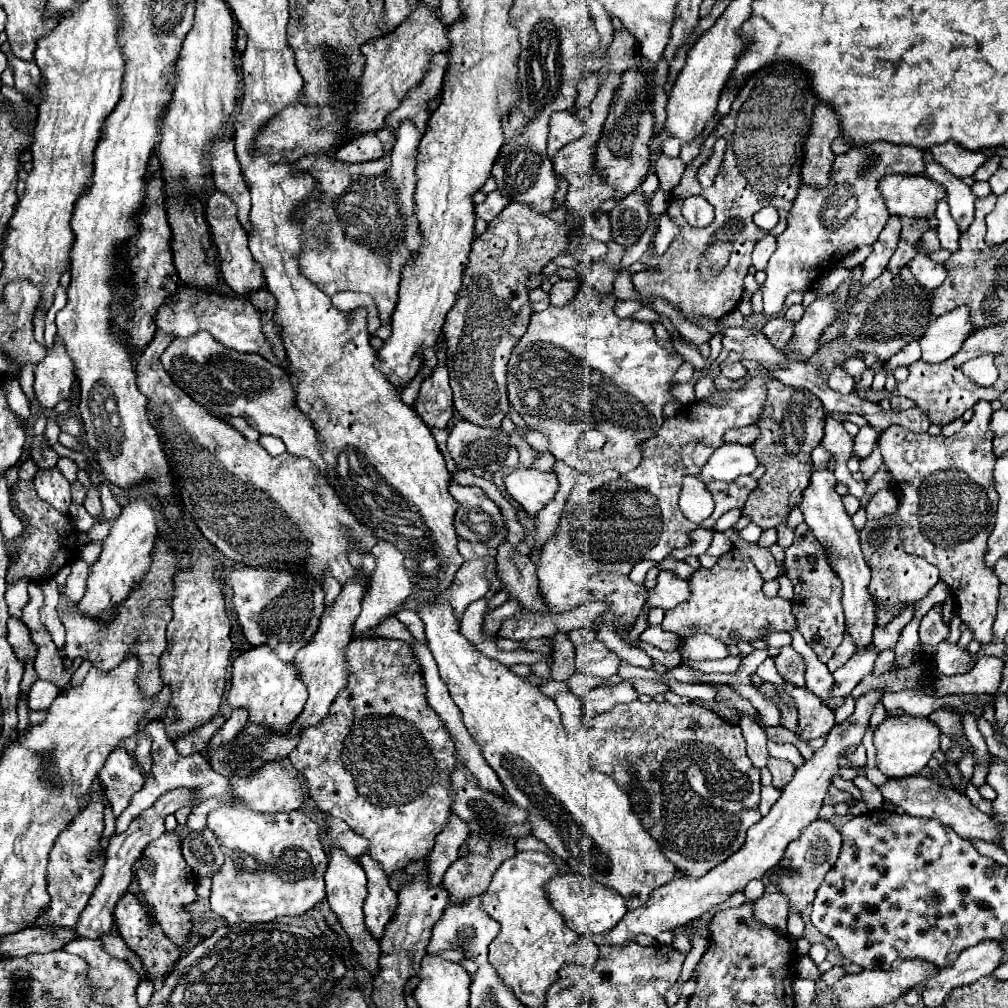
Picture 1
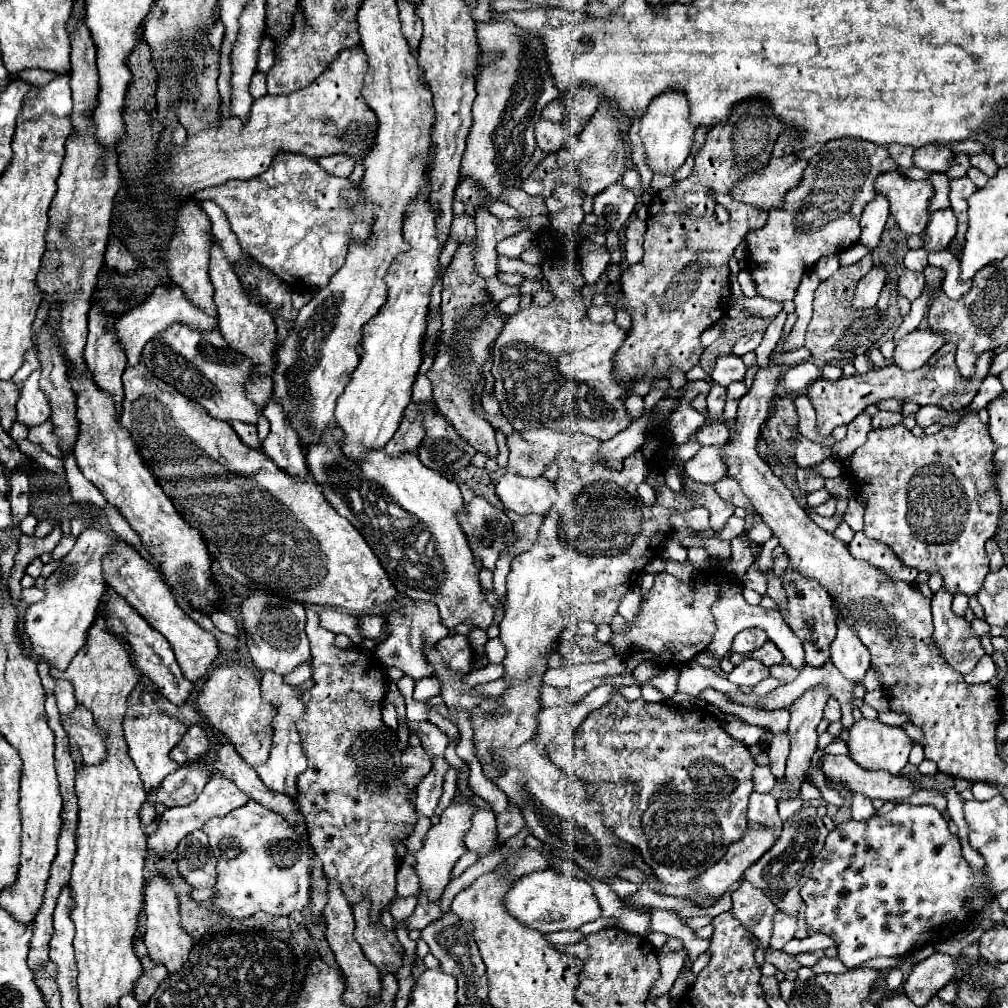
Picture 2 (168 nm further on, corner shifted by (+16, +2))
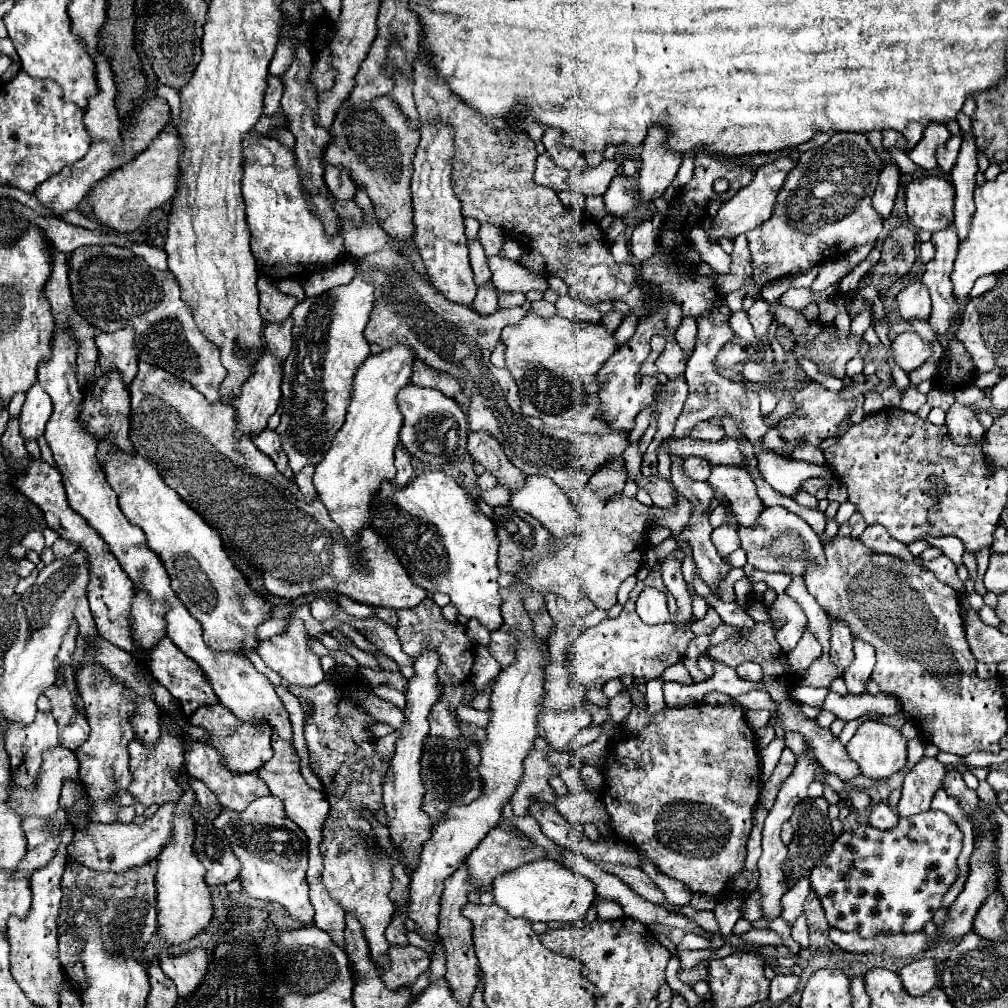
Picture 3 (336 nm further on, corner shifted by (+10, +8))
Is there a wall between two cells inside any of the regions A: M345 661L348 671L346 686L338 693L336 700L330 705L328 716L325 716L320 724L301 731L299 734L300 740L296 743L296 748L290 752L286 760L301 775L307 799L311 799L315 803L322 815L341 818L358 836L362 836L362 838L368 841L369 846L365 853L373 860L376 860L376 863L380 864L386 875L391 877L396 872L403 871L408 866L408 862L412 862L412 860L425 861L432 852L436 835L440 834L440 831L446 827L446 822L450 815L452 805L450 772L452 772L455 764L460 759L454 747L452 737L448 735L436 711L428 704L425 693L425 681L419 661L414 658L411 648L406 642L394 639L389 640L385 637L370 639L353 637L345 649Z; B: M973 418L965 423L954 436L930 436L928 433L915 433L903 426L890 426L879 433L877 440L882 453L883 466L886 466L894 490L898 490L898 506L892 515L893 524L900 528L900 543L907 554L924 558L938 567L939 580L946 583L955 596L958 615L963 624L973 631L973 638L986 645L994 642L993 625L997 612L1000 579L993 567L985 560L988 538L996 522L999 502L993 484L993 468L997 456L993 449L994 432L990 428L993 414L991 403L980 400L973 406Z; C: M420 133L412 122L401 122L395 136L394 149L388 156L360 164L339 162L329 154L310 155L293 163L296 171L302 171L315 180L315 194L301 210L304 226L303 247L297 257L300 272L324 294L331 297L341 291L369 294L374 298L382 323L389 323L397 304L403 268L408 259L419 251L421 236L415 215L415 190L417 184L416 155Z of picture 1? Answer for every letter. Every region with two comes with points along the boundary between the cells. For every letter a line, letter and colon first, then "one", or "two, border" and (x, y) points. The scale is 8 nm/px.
A: one
B: one
C: one

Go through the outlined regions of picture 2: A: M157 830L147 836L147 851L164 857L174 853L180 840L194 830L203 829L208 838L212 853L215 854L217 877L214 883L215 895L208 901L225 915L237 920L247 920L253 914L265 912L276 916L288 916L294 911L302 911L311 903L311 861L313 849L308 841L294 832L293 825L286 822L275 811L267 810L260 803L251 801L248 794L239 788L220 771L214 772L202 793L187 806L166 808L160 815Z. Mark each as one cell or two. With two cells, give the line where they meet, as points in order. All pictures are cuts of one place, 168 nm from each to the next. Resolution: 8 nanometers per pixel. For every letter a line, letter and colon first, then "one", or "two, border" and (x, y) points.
A: two, border (250, 801), (224, 815), (210, 817), (203, 824), (203, 828)

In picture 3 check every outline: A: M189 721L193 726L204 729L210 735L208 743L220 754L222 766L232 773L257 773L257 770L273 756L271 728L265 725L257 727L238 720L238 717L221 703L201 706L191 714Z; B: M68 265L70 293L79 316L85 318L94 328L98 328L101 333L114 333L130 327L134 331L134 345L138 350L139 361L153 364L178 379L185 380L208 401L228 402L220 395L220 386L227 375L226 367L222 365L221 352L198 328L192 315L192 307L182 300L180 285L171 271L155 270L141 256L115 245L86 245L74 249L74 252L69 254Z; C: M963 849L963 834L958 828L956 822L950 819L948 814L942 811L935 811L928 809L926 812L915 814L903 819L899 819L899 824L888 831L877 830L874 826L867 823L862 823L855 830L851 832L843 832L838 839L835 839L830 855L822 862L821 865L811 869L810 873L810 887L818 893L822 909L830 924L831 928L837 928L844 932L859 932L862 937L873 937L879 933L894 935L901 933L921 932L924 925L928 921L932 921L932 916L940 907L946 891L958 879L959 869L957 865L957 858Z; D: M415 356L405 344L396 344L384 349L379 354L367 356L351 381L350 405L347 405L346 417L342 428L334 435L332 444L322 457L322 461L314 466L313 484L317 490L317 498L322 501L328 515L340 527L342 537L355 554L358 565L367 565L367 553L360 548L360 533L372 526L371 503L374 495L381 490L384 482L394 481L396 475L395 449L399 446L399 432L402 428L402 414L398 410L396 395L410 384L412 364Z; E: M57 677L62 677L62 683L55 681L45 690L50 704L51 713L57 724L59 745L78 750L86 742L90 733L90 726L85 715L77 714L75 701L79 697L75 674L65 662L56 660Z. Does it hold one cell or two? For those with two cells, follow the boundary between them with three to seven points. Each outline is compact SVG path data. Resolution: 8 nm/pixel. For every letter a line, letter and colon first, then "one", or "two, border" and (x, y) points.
A: one
B: one
C: one
D: one
E: one

